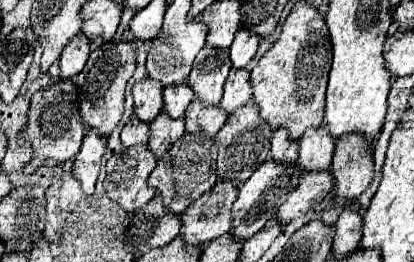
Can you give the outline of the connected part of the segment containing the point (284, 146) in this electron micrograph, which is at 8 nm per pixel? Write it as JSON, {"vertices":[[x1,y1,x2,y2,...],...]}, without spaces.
{"vertices":[[280,128,272,136,272,146,270,146,270,158,276,160,276,164,294,164,298,158,298,142,288,140,288,132]]}

